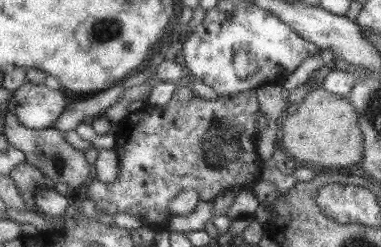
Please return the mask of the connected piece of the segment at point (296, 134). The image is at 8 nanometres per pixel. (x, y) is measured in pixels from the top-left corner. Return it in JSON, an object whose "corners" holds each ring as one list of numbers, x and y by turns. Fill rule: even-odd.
{"corners":[[321,87,308,91,295,113,281,124,281,146,289,158,307,162,320,171,357,163,362,157,362,138,351,103]]}

